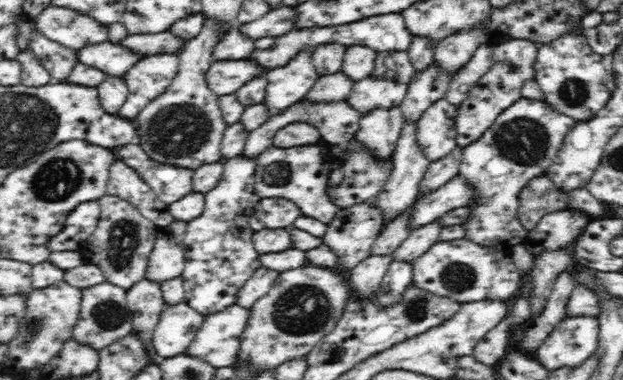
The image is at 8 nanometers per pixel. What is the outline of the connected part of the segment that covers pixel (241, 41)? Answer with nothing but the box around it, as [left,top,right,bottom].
[212,26,255,61]

